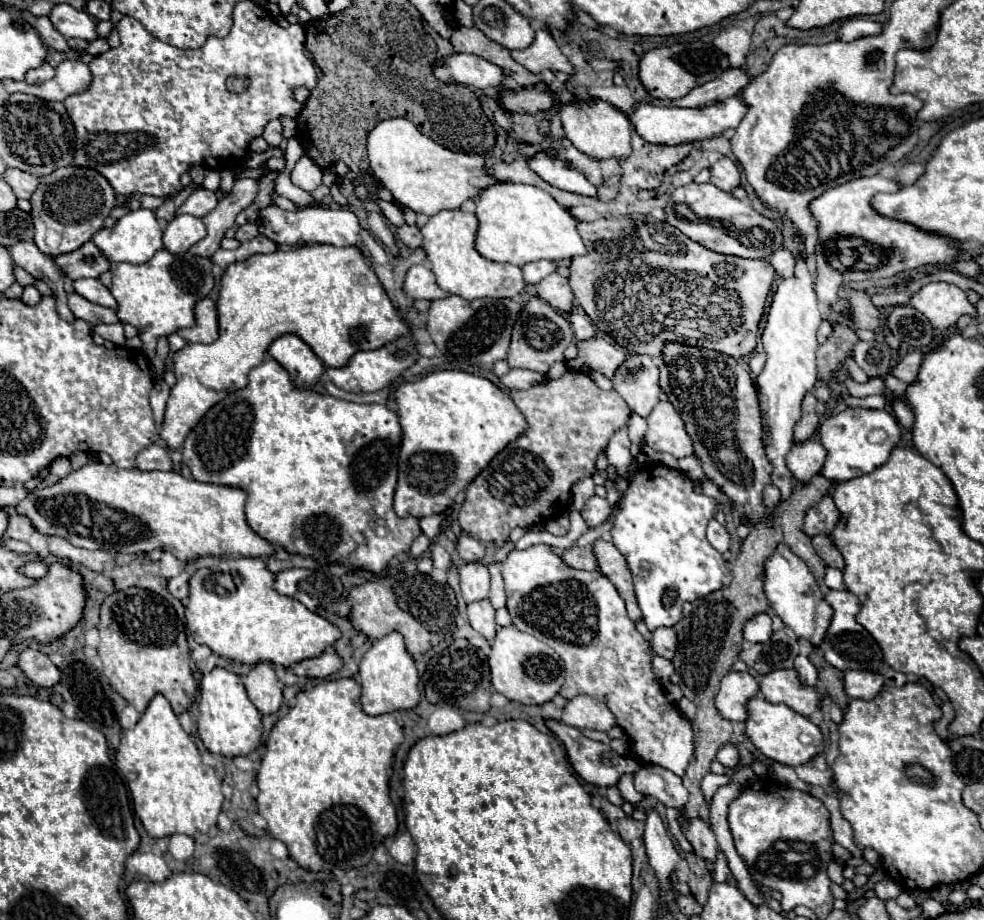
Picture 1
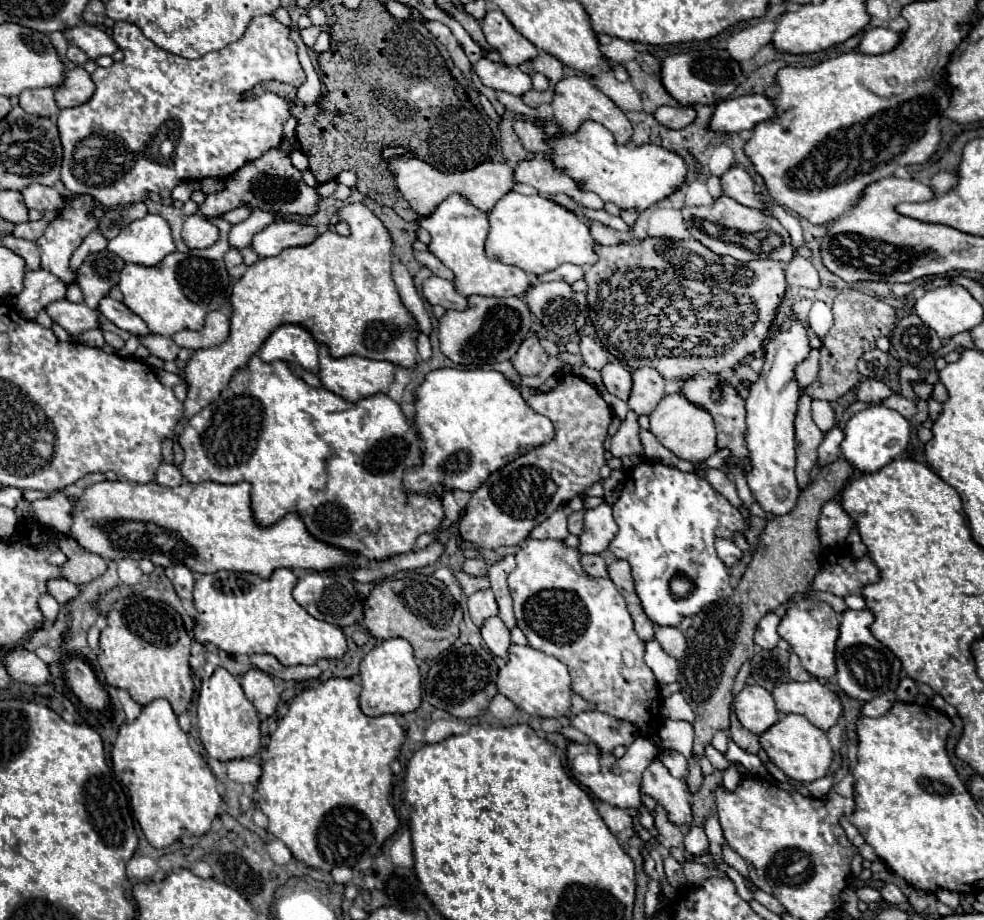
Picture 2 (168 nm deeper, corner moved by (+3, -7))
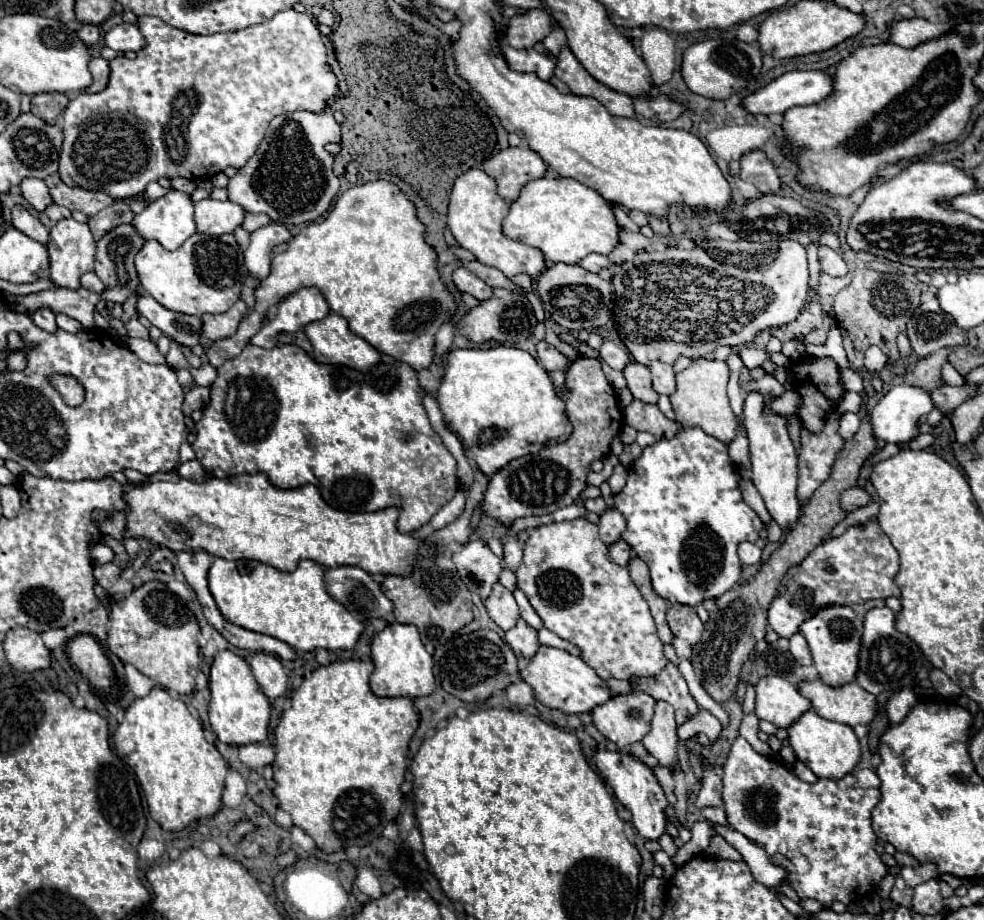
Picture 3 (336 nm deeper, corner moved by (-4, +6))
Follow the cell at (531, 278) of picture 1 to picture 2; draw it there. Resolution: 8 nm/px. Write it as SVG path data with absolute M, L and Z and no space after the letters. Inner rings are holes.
M562 264L552 272L546 272L540 276L542 282L550 282L550 280L564 280L568 284L574 284L576 280L584 278L584 268L576 266L576 264Z

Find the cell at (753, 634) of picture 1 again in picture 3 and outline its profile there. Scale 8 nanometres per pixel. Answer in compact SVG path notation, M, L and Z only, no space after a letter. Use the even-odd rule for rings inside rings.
M875 519L863 527L849 527L841 537L827 539L803 563L787 571L769 607L767 623L779 637L791 637L805 619L813 617L813 611L829 603L853 605L867 599L885 599L889 595L899 597L899 587L893 583L897 571L899 553Z

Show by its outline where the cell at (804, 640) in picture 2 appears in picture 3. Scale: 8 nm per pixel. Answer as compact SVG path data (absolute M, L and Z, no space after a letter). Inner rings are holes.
M825 605L821 607L811 619L803 621L799 631L809 643L813 663L819 671L819 677L837 687L845 685L855 679L857 673L857 651L859 651L859 641L861 641L861 631L863 631L863 621L855 615L855 611L849 605Z

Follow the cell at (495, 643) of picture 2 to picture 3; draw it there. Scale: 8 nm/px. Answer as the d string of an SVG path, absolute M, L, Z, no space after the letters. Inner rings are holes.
M517 619L517 625L511 627L509 631L505 631L505 641L509 643L509 647L515 653L521 653L525 659L533 657L539 647L537 631L533 627L529 627L523 619Z

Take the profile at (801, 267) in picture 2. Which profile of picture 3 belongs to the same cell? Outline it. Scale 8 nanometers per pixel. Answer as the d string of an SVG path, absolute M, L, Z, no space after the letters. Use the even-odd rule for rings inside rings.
M819 245L819 265L821 265L821 271L831 275L831 277L843 277L847 273L847 265L843 263L841 255L829 247L823 247Z

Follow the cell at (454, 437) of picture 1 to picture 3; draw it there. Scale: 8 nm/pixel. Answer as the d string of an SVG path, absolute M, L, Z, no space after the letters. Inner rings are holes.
M499 345L491 349L449 351L445 375L435 399L439 403L447 429L461 439L465 455L473 459L479 471L487 477L521 455L533 453L553 441L565 441L571 431L571 423L565 415L565 403L559 399L547 371L527 351L515 347Z

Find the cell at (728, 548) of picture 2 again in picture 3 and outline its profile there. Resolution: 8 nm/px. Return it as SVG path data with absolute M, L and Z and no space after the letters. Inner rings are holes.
M743 541L743 543L739 543L739 547L737 547L737 553L739 553L739 559L741 559L741 563L745 563L745 565L759 563L759 559L761 559L761 549L759 549L755 543L749 543L749 541Z

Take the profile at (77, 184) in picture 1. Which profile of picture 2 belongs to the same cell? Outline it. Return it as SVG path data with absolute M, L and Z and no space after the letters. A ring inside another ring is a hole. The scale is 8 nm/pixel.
M66 196L66 198L70 204L64 208L60 218L54 220L46 228L44 236L38 238L36 244L38 244L40 254L42 254L42 268L46 272L54 274L56 278L60 278L66 286L70 286L76 282L76 272L72 272L72 268L70 268L70 258L72 258L74 250L82 244L82 240L96 228L98 222L94 218L90 218L90 214L88 214L88 210L92 212L92 208L94 208L94 200L90 196Z

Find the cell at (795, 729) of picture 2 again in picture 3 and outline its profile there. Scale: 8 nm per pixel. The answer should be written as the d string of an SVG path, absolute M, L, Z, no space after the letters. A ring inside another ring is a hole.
M815 711L803 713L789 729L787 729L789 745L795 753L795 757L805 763L817 777L827 777L827 779L841 779L841 775L847 775L853 771L857 765L861 751L859 751L859 741L849 725L827 721L819 717Z

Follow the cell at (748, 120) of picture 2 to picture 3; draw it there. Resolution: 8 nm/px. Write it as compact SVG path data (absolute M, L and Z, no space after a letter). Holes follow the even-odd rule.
M791 71L743 97L743 107L751 115L785 113L795 105L817 103L829 91L831 79L825 71Z

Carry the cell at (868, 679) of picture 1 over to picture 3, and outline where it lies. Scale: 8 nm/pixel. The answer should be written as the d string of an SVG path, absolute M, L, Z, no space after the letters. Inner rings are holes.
M901 689L899 693L893 693L885 703L885 711L891 723L899 723L907 715L907 711L913 707L913 703L917 703L917 697L911 689Z

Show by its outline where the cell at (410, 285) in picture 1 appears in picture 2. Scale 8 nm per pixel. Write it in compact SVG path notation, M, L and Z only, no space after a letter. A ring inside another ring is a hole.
M432 276L428 282L424 282L424 296L430 304L440 304L446 310L462 310L468 304L468 298L460 292L454 292L454 282Z

